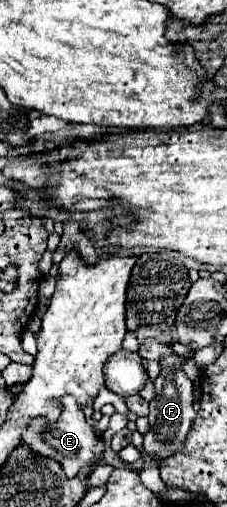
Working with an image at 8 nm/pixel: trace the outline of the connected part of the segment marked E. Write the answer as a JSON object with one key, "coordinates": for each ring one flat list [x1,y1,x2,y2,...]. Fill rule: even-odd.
{"coordinates":[[62,398,62,414,58,418,58,422,54,424,44,424,42,420,36,420,34,424,30,424,30,428,22,434,22,438,26,438,24,442,38,454,56,460,66,478,76,478,76,474,82,468,90,468,96,470,96,466,104,464,104,440,94,432,94,428,86,422,82,410,78,408,74,398]]}

